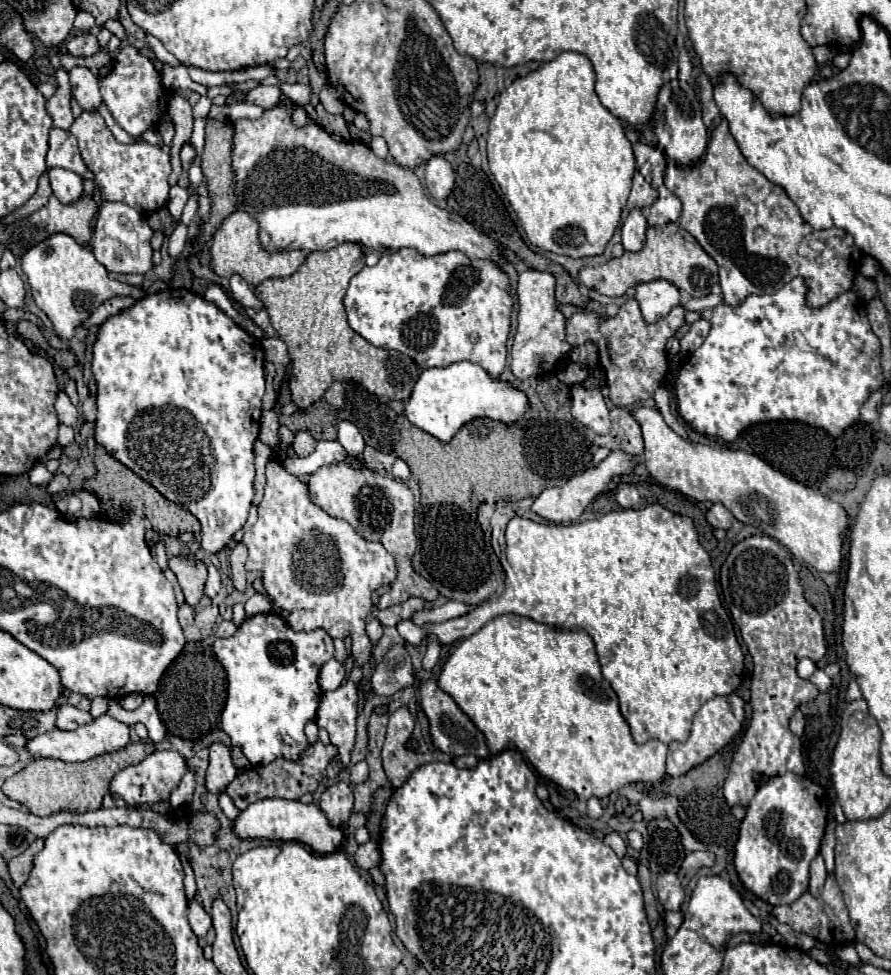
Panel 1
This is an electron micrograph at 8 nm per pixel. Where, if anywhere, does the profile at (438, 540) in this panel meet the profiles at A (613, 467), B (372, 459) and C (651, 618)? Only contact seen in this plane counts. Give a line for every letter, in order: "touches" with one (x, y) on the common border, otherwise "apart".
A: touches (565, 482)
B: touches (381, 451)
C: touches (504, 577)

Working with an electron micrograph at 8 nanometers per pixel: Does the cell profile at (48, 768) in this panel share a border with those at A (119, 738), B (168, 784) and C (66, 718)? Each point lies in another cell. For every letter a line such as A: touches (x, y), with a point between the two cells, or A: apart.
A: touches (79, 761)
B: touches (127, 766)
C: apart

